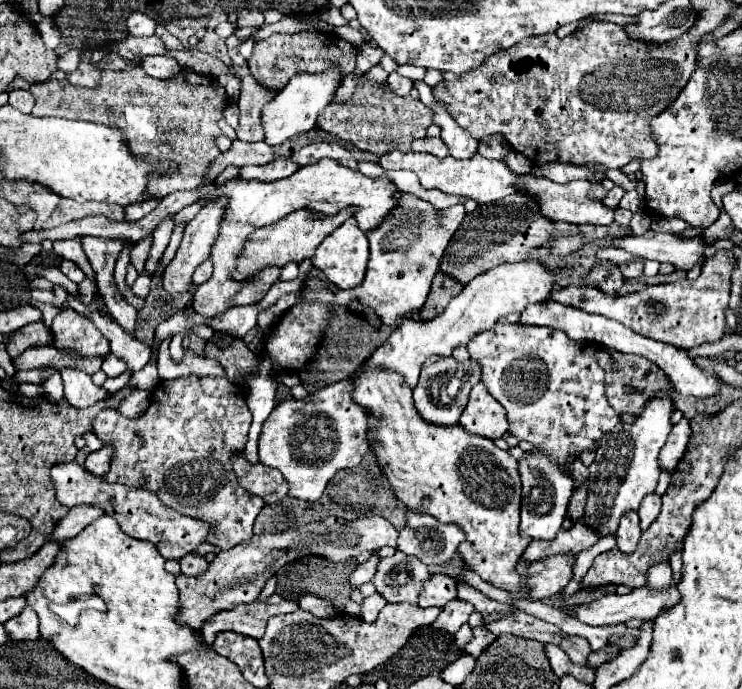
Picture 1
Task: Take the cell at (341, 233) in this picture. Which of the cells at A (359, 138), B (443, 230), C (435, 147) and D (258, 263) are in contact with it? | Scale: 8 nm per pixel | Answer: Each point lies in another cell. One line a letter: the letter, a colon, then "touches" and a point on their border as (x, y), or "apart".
A: apart
B: touches (366, 265)
C: apart
D: touches (327, 235)

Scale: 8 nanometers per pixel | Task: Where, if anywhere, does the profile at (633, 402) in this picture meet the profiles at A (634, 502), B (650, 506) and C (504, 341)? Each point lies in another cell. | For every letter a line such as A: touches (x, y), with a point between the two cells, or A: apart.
A: touches (653, 399)
B: apart
C: touches (604, 383)

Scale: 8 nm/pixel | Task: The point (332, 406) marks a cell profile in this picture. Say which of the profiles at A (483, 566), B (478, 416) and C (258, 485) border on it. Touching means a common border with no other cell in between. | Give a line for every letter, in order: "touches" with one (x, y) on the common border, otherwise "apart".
A: touches (364, 412)
B: apart
C: touches (281, 475)

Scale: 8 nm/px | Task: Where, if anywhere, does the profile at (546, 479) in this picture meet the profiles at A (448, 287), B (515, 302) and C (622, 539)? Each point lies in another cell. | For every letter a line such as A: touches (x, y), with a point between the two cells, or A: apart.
A: apart
B: apart
C: apart

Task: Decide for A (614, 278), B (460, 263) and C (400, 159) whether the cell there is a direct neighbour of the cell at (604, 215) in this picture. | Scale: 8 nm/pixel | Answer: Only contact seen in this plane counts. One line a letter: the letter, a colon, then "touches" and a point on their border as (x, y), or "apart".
A: apart
B: touches (537, 205)
C: touches (515, 184)

